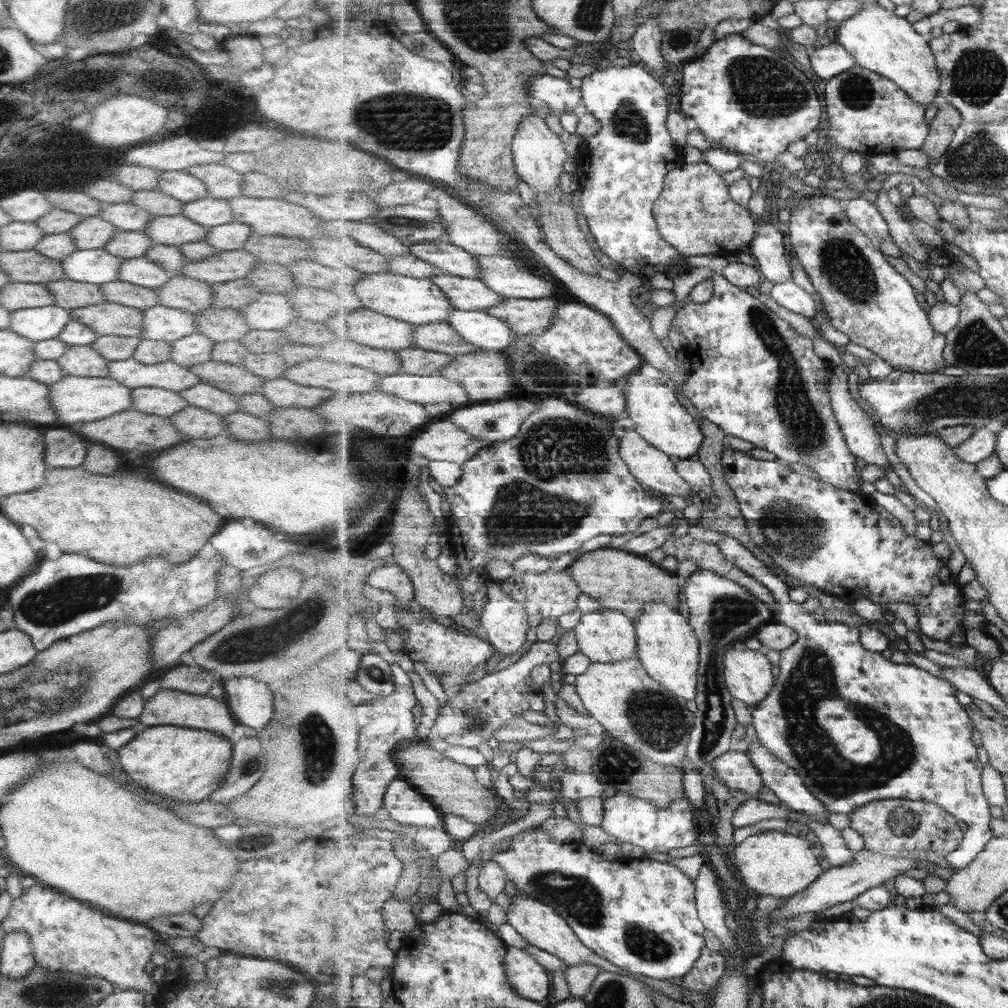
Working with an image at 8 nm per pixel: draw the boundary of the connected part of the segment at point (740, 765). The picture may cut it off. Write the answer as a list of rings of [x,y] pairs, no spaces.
[[[732,750],[716,758],[711,764],[727,787],[750,794],[748,799],[758,799],[764,778],[747,752]]]

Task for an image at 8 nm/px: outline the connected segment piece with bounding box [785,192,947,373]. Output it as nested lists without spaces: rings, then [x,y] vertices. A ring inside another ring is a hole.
[[[822,192],[812,197],[794,197],[787,225],[787,240],[790,241],[799,262],[809,273],[835,328],[847,334],[853,343],[888,360],[895,368],[932,373],[946,366],[943,349],[947,344],[947,336],[935,331],[930,313],[919,304],[915,287],[909,280],[893,267],[871,238],[855,224],[851,224],[843,201],[833,196],[825,196]]]

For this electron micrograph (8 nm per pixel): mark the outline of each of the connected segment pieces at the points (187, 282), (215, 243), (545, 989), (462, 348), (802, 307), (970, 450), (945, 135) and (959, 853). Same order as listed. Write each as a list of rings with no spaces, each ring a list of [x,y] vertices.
[[[172,274],[156,288],[157,305],[195,314],[212,306],[211,287],[206,282]]]
[[[235,222],[219,224],[219,226],[213,226],[213,228],[206,230],[202,240],[217,253],[241,249],[247,236],[251,234],[249,227],[245,224],[235,224]]]
[[[508,948],[506,954],[506,975],[511,986],[529,1000],[551,1003],[551,972],[539,961],[521,948]]]
[[[447,322],[418,326],[413,332],[413,337],[415,337],[412,338],[415,348],[441,352],[454,357],[484,350],[463,339]]]
[[[793,277],[787,282],[774,284],[770,296],[791,312],[803,314],[812,320],[818,314],[818,302],[815,302],[813,295],[797,284]]]
[[[996,426],[991,428],[978,428],[967,442],[961,446],[953,446],[954,453],[961,457],[965,462],[971,464],[978,464],[995,454],[998,443],[998,434],[996,433]]]
[[[946,100],[941,101],[936,115],[930,122],[930,135],[918,150],[930,158],[930,168],[939,164],[943,155],[950,149],[956,130],[964,118],[957,108]]]
[[[723,533],[723,536],[717,543],[721,552],[726,556],[726,559],[733,561],[739,568],[753,575],[759,582],[762,582],[767,588],[770,588],[778,600],[778,606],[774,609],[774,620],[795,629],[799,636],[799,639],[797,639],[797,642],[791,648],[786,648],[782,651],[782,660],[779,664],[779,676],[776,680],[775,688],[771,690],[770,696],[767,696],[766,700],[763,700],[762,703],[759,703],[759,706],[755,706],[751,710],[751,725],[755,728],[759,741],[775,754],[775,756],[778,756],[781,760],[789,764],[791,768],[794,768],[802,776],[805,786],[812,790],[814,796],[831,813],[850,816],[851,812],[855,812],[857,808],[863,808],[865,804],[871,804],[871,802],[877,802],[877,800],[891,800],[893,798],[923,800],[925,802],[939,804],[943,810],[946,810],[946,812],[949,812],[955,818],[964,821],[969,827],[964,841],[959,845],[959,848],[947,854],[947,860],[951,866],[957,869],[967,868],[978,857],[978,854],[985,850],[987,843],[993,838],[993,832],[991,831],[991,826],[989,826],[989,822],[991,822],[991,804],[989,804],[983,788],[982,774],[984,764],[979,762],[977,746],[973,742],[974,726],[973,722],[971,722],[972,718],[969,716],[966,706],[963,706],[961,702],[957,701],[955,688],[946,679],[933,676],[931,672],[927,672],[923,668],[917,668],[914,664],[893,664],[891,660],[887,660],[885,656],[881,656],[880,652],[871,652],[871,650],[863,648],[859,628],[845,623],[829,623],[815,620],[811,613],[808,614],[803,609],[803,606],[800,606],[797,602],[793,602],[789,594],[791,587],[787,586],[781,578],[775,576],[773,572],[769,572],[767,566],[763,565],[765,562],[755,558],[753,552],[749,548],[745,548],[737,538],[727,536],[727,533]]]

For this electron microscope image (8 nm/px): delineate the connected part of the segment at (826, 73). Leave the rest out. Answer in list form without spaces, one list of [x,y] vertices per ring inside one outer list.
[[[839,42],[817,47],[809,56],[812,70],[828,81],[838,74],[853,68],[856,58]]]

